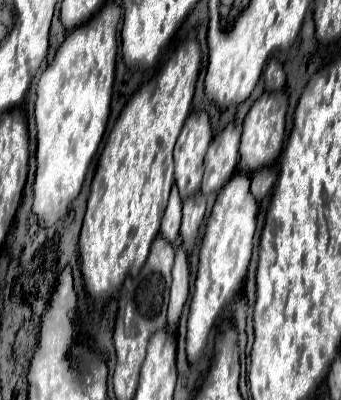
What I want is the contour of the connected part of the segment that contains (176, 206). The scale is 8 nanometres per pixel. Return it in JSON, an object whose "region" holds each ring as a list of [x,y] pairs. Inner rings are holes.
{"region":[[[174,186],[170,192],[170,202],[168,208],[164,212],[162,218],[162,226],[160,226],[160,236],[166,238],[170,244],[174,244],[178,240],[178,230],[180,230],[180,218],[182,218],[182,200],[178,194],[178,188]]]}

